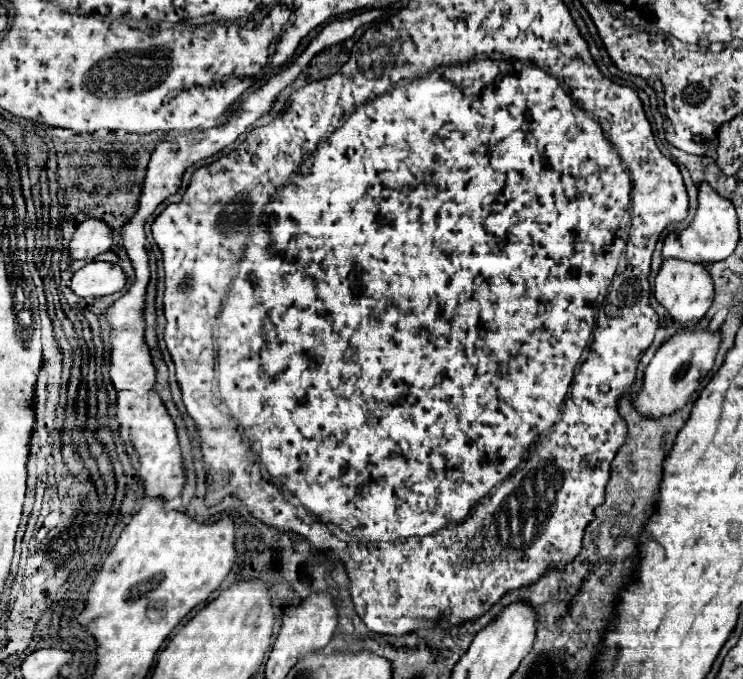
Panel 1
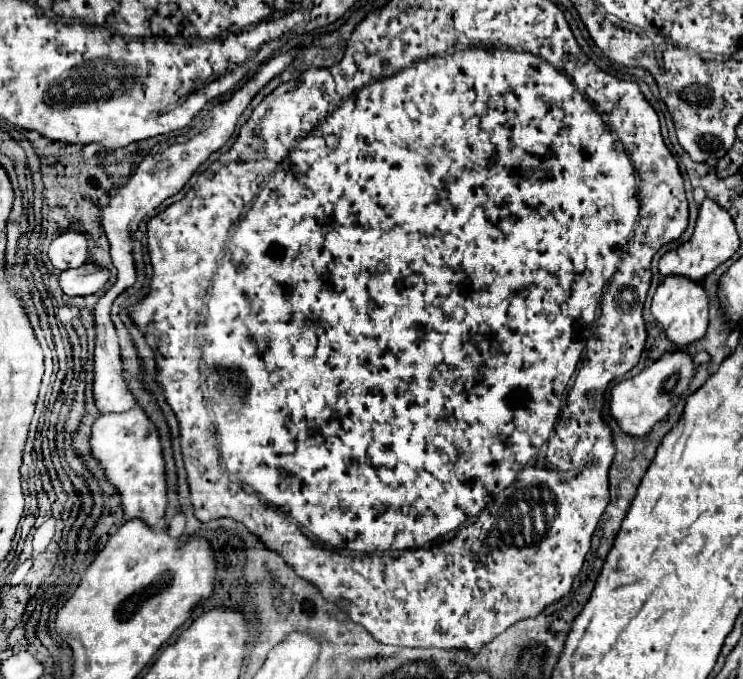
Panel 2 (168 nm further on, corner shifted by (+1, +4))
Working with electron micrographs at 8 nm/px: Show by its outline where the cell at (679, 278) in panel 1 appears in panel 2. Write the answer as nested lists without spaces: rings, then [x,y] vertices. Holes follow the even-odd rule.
[[[667,276],[663,284],[657,288],[651,304],[651,312],[665,332],[667,340],[675,344],[677,348],[687,348],[693,342],[701,340],[707,330],[707,310],[709,310],[709,300],[701,284],[695,284],[683,276]]]

